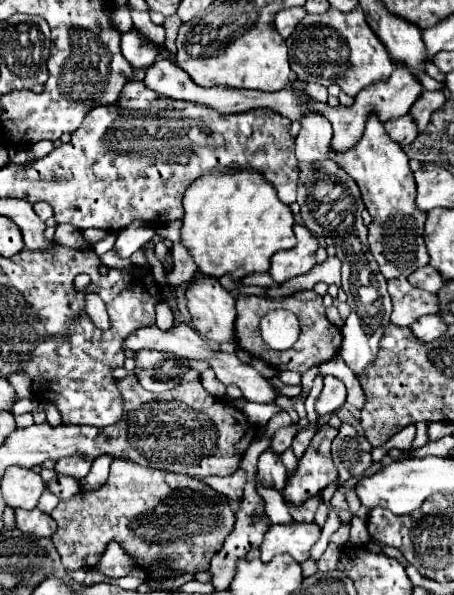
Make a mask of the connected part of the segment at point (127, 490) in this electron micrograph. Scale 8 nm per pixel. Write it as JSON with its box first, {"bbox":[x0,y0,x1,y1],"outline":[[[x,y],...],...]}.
{"bbox":[51,458,235,574],"outline":[[[115,458],[111,462],[109,478],[103,486],[95,490],[81,490],[73,498],[61,500],[51,512],[51,516],[57,522],[53,542],[57,552],[61,554],[65,570],[69,572],[81,568],[95,568],[101,560],[101,554],[105,552],[105,546],[111,540],[119,542],[141,564],[163,558],[179,572],[195,574],[199,570],[209,570],[211,558],[217,554],[217,550],[221,550],[227,534],[233,530],[235,524],[235,512],[229,506],[229,500],[217,494],[213,488],[205,486],[201,480],[163,470],[149,470],[145,466],[139,466],[137,462],[129,462],[127,458]]]}

